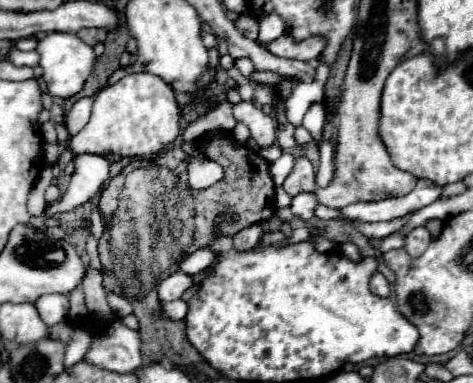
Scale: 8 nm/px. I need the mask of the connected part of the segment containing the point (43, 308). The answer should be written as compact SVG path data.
M42 294L42 298L38 298L38 302L34 302L40 318L48 324L54 326L62 320L66 320L68 310L70 310L70 302L68 296L64 294Z

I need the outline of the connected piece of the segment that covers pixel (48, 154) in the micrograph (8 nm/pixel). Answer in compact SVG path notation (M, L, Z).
M44 142L44 158L46 158L48 164L54 164L62 152L64 152L64 148L62 148L58 142L56 142L56 144Z

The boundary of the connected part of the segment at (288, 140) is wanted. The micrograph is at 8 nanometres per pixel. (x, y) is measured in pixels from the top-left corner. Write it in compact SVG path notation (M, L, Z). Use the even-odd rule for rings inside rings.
M286 122L286 124L284 124L284 130L278 132L278 146L280 146L282 150L288 150L288 148L296 148L296 146L298 146L298 144L294 142L292 124L290 124L290 122Z

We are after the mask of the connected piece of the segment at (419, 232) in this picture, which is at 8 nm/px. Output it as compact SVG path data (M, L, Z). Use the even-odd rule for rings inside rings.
M420 226L420 228L414 228L414 230L406 236L406 246L404 246L404 250L406 250L410 256L420 256L420 254L424 254L424 250L428 248L428 244L430 244L430 232L428 232L424 226Z

